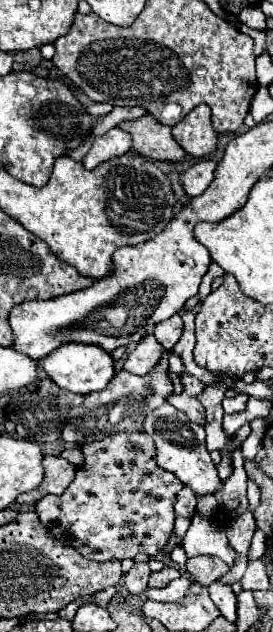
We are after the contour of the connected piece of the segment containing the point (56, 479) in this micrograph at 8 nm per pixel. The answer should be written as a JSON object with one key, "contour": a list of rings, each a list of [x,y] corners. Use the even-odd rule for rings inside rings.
{"contour":[[[45,456],[43,468],[45,468],[45,480],[43,480],[41,488],[37,488],[35,492],[21,494],[17,498],[19,504],[35,504],[47,494],[63,494],[67,490],[67,486],[71,484],[71,480],[75,478],[75,472],[77,472],[77,466],[69,464],[61,456]]]}

